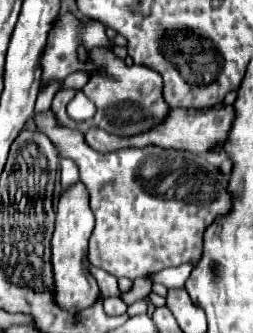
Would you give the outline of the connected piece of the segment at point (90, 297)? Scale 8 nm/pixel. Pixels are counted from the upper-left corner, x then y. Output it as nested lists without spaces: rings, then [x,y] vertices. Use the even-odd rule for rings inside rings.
[[[83,182],[73,184],[71,188],[63,190],[59,204],[57,204],[57,220],[55,220],[55,232],[51,239],[51,263],[55,272],[55,300],[57,304],[71,312],[77,314],[79,310],[91,306],[97,296],[99,288],[95,284],[95,278],[91,272],[85,270],[85,258],[87,258],[87,242],[89,242],[93,230],[93,214],[89,206],[89,194]]]

